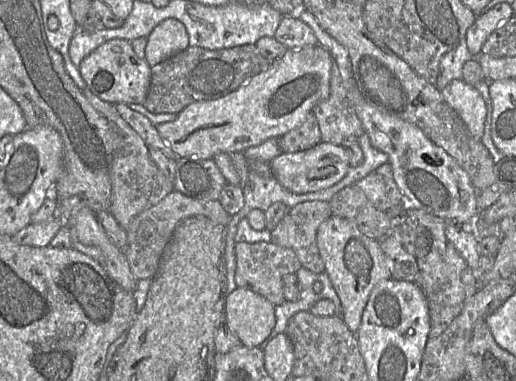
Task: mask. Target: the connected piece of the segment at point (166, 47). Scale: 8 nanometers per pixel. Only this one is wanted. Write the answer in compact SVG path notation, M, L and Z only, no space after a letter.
M175 18L160 22L147 36L145 60L152 67L189 47L184 24Z

